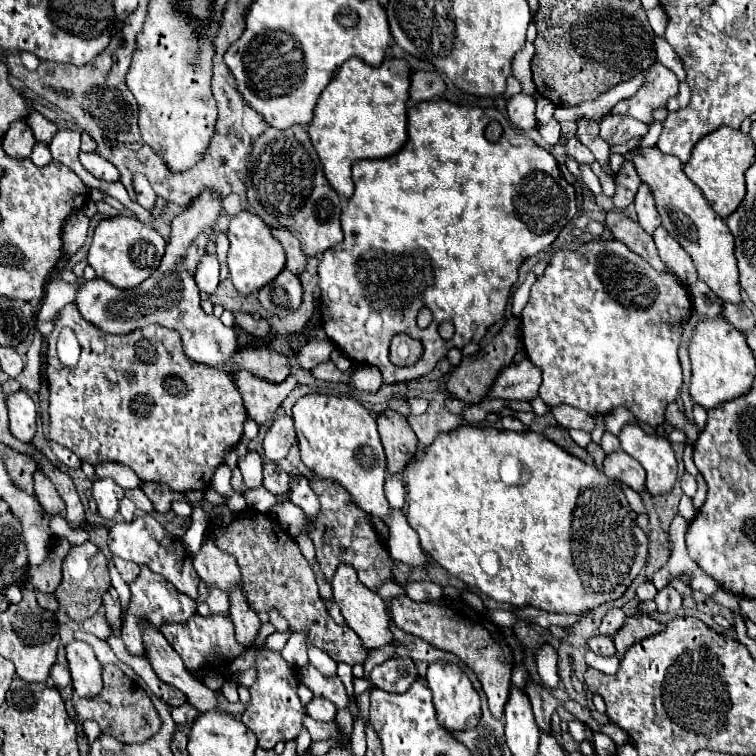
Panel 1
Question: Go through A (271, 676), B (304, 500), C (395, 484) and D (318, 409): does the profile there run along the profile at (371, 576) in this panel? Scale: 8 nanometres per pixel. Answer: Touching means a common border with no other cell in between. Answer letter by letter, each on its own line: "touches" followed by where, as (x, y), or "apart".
A: apart
B: touches (316, 497)
C: apart
D: touches (347, 493)

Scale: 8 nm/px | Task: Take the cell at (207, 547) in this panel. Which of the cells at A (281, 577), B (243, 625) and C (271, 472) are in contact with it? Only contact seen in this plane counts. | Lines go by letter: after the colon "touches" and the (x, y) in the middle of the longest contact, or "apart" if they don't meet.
A: touches (229, 554)
B: touches (233, 588)
C: apart

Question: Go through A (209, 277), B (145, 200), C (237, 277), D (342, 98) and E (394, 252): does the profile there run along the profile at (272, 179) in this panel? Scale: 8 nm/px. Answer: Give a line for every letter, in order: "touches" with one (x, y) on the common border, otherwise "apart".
A: apart
B: apart
C: touches (262, 220)
D: touches (322, 165)
E: touches (342, 231)

